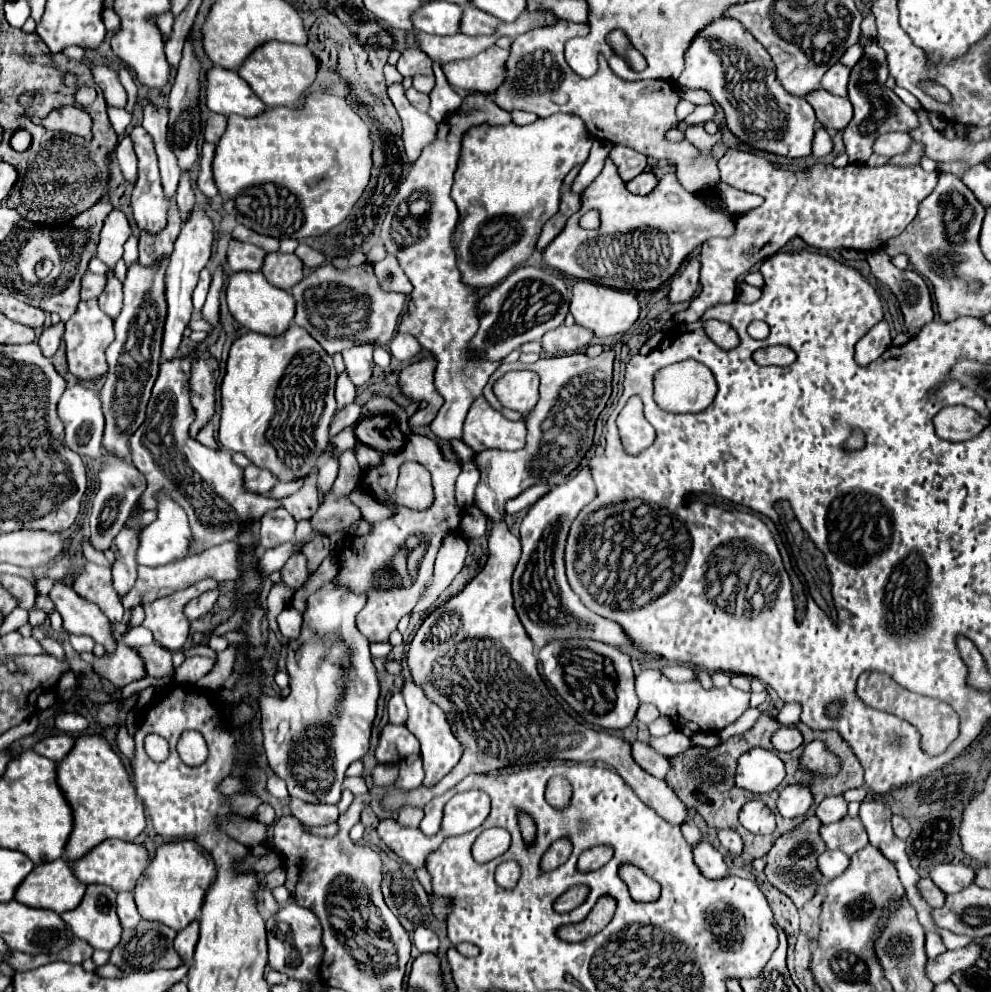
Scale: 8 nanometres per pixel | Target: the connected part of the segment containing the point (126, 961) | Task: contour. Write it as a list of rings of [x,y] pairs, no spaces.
[[[142,919],[136,929],[122,933],[120,943],[112,949],[110,963],[114,963],[122,973],[136,973],[136,971],[148,971],[148,969],[176,969],[184,961],[172,947],[174,937],[176,937],[174,929],[168,929],[156,921]]]

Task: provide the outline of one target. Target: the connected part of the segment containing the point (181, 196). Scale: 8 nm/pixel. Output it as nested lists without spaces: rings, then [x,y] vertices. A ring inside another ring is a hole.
[[[182,171],[180,183],[178,183],[178,191],[176,191],[176,201],[178,201],[178,209],[182,215],[182,221],[188,219],[190,211],[194,209],[194,189],[190,185],[190,173]]]

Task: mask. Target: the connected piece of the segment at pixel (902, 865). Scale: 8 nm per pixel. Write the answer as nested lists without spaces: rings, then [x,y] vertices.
[[[862,801],[862,807],[860,807],[860,819],[862,819],[864,827],[866,827],[868,839],[870,839],[870,843],[872,843],[874,847],[878,847],[878,849],[882,851],[884,857],[888,857],[888,859],[896,865],[896,869],[898,869],[898,873],[900,873],[900,881],[902,881],[902,885],[904,885],[904,889],[906,889],[906,897],[908,897],[910,905],[916,909],[916,915],[918,915],[920,925],[922,925],[926,931],[934,931],[934,933],[938,933],[938,935],[942,937],[942,943],[946,945],[946,949],[960,949],[960,947],[968,945],[968,941],[972,941],[970,937],[956,935],[956,933],[948,933],[948,929],[940,929],[940,927],[932,921],[932,907],[930,907],[930,905],[920,897],[920,893],[918,893],[918,881],[920,881],[920,875],[918,875],[916,869],[912,869],[912,865],[910,865],[910,859],[908,859],[908,855],[906,855],[906,851],[904,851],[904,841],[898,839],[898,837],[894,835],[894,831],[892,831],[892,823],[890,823],[890,817],[892,817],[892,811],[890,811],[882,801]]]

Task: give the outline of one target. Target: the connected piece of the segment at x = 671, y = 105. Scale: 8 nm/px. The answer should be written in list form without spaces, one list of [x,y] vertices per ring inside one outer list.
[[[558,19],[548,29],[532,29],[516,37],[510,49],[510,59],[506,63],[506,83],[490,95],[492,101],[506,111],[520,109],[536,113],[538,117],[574,113],[584,119],[588,133],[600,141],[626,145],[654,159],[674,161],[686,191],[698,193],[714,187],[720,181],[716,159],[712,155],[702,155],[690,143],[672,143],[666,139],[666,133],[678,125],[676,105],[680,97],[676,93],[676,83],[664,79],[624,81],[612,73],[602,53],[598,55],[598,73],[582,79],[574,75],[564,61],[564,43],[574,35],[588,35],[588,25]]]

